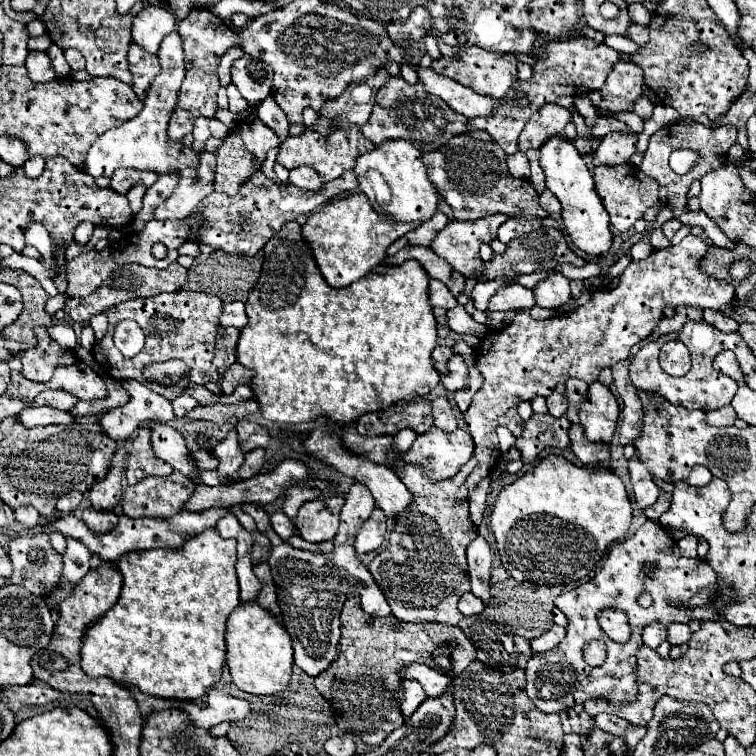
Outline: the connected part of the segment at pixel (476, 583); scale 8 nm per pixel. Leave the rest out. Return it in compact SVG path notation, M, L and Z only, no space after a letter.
M481 534L467 546L467 564L469 564L471 592L477 598L483 598L483 602L489 602L491 598L489 576L491 576L493 554Z

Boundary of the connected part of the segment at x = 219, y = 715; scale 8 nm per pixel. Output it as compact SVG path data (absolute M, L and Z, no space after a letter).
M211 688L207 696L207 708L197 708L193 702L181 704L181 708L191 716L191 722L195 722L195 726L213 728L225 720L241 720L251 712L251 702L227 696L217 688Z

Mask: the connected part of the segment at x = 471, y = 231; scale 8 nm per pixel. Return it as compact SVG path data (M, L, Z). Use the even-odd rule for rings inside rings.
M495 214L495 216L487 216L487 218L479 218L475 222L449 222L431 242L431 250L435 250L435 254L439 254L441 258L445 258L453 270L461 272L465 278L471 276L479 276L483 278L483 260L479 256L479 246L481 244L489 244L491 240L497 238L497 228L507 220L505 214Z

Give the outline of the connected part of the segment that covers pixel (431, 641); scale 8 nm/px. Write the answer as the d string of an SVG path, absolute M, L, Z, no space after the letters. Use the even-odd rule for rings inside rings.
M349 598L341 610L341 642L339 642L337 660L333 660L327 670L323 670L319 676L315 676L315 688L327 702L331 702L335 722L343 722L345 734L353 734L371 746L381 744L393 730L397 730L405 722L403 714L399 714L399 702L395 702L395 690L399 688L399 682L403 682L403 678L399 678L399 668L403 668L405 664L419 662L419 664L427 664L427 666L439 670L439 666L435 666L433 654L431 654L431 650L439 648L439 646L447 646L451 650L451 654L449 654L451 668L445 672L449 678L453 678L455 674L461 674L467 668L467 664L471 660L475 660L475 646L467 640L467 636L457 626L407 624L407 622L399 622L393 616L375 618L361 610L359 598ZM383 644L385 644L385 664L383 664L381 652L379 652Z

